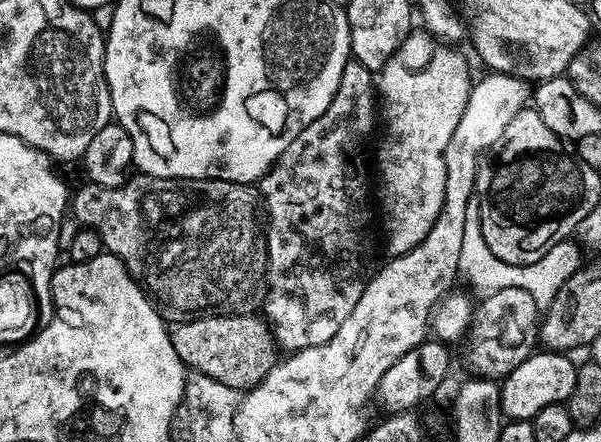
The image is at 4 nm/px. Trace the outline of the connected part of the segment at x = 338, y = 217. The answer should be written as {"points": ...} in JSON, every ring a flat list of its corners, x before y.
{"points":[[350,58,347,66,343,66,343,78,339,78,339,90,335,90,331,106,327,106,321,117,298,134,295,142,283,150,277,163,259,181,263,212,269,227,265,237,269,263,263,316,271,325,278,349,286,353,301,352,330,340,335,330,343,326,347,314,355,310,355,302,359,302,365,289,370,271,369,227,373,224,373,212,369,209,369,188,361,181,357,155,365,139,373,132,373,111,376,108,378,111,374,73]]}

